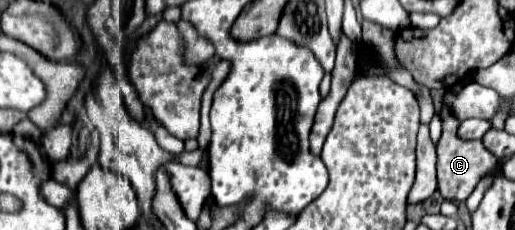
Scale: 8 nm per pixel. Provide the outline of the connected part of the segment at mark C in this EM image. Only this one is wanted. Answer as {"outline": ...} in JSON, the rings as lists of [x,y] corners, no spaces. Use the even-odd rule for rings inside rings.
{"outline":[[[443,105],[443,109],[441,109],[441,123],[443,123],[443,131],[441,131],[441,139],[437,143],[439,191],[445,199],[467,199],[473,193],[473,189],[477,187],[477,183],[497,169],[499,159],[481,143],[481,139],[467,141],[457,135],[461,121],[449,111],[447,105]]]}

